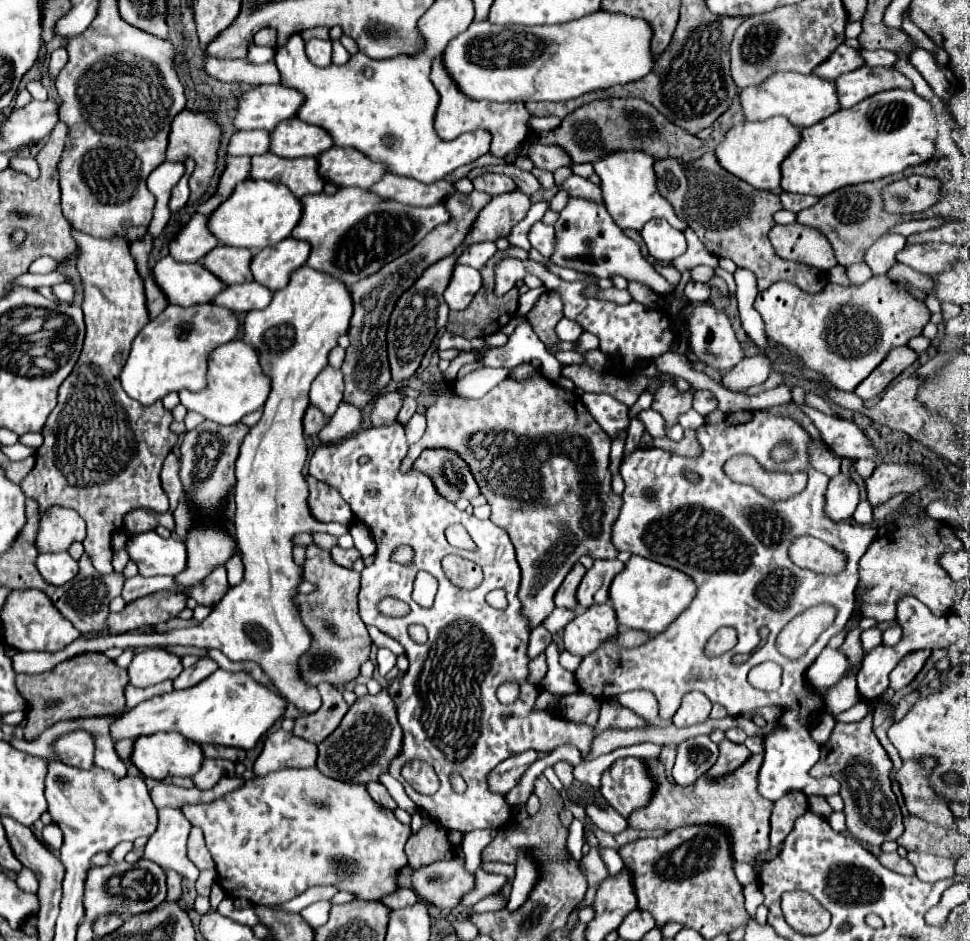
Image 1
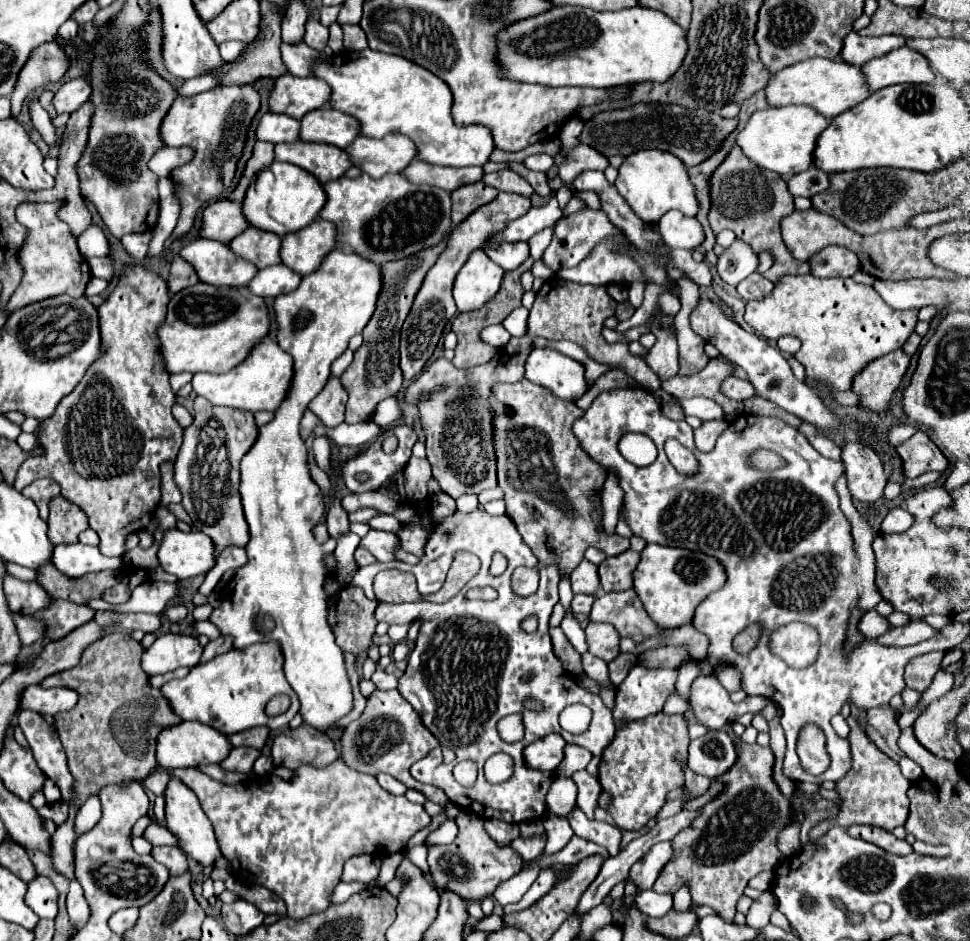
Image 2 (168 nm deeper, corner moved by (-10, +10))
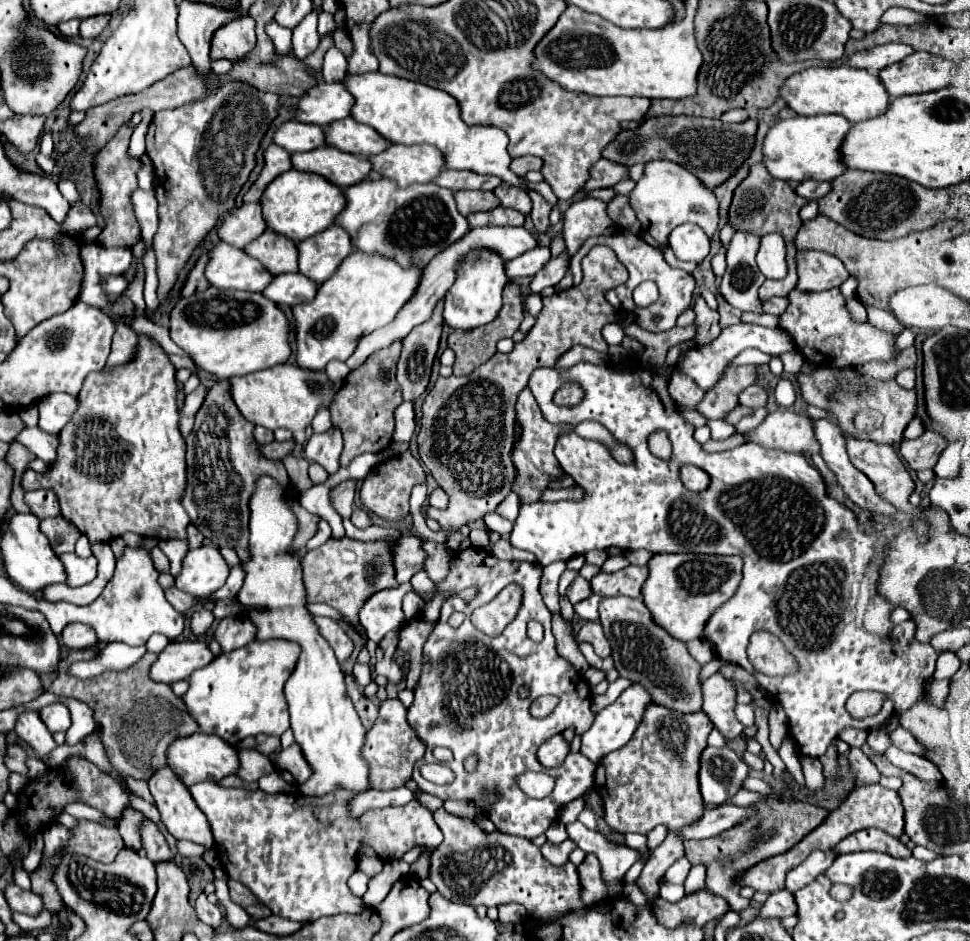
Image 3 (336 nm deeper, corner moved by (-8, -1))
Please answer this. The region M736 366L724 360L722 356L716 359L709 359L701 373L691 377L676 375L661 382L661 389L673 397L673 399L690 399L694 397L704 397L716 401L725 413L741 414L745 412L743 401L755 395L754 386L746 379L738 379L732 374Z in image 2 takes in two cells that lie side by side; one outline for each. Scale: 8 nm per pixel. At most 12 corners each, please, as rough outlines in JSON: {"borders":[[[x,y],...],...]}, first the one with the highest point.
{"borders":[[[722,356],[701,373],[661,382],[673,399],[704,397],[725,413],[745,412],[743,402],[721,393],[736,366]],[[727,377],[721,393],[743,402],[755,395],[746,379]]]}

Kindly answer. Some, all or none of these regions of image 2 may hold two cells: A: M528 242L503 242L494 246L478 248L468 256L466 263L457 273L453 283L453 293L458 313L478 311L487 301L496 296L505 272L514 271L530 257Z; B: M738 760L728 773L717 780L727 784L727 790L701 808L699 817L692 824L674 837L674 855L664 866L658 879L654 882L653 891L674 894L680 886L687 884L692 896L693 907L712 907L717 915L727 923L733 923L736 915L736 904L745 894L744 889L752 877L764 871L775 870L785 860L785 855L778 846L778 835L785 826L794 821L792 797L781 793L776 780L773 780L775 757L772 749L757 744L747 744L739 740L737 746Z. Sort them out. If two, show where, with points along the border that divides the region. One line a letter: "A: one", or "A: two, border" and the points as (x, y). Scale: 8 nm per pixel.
A: two, border (483, 248), (493, 260), (505, 271)
B: one

